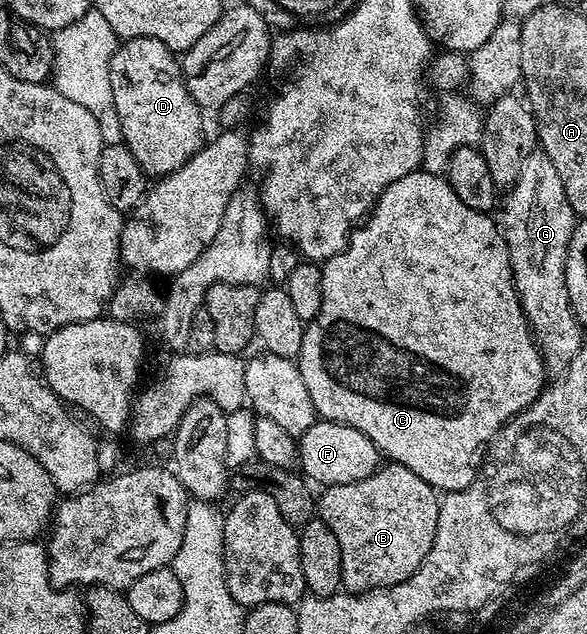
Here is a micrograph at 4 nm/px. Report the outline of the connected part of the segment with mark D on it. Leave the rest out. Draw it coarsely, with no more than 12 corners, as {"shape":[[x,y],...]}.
{"shape":[[123,41],[111,60],[122,144],[155,179],[204,144],[176,54]]}

